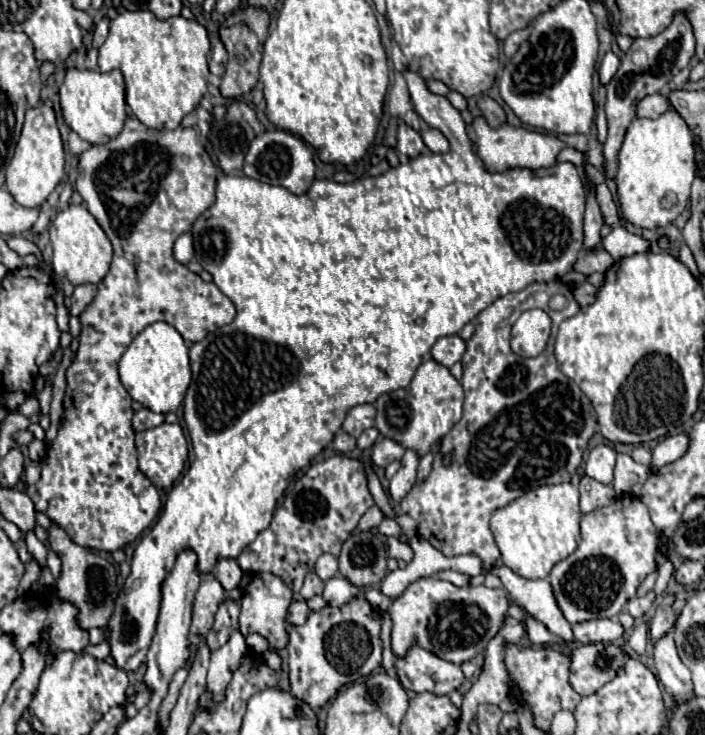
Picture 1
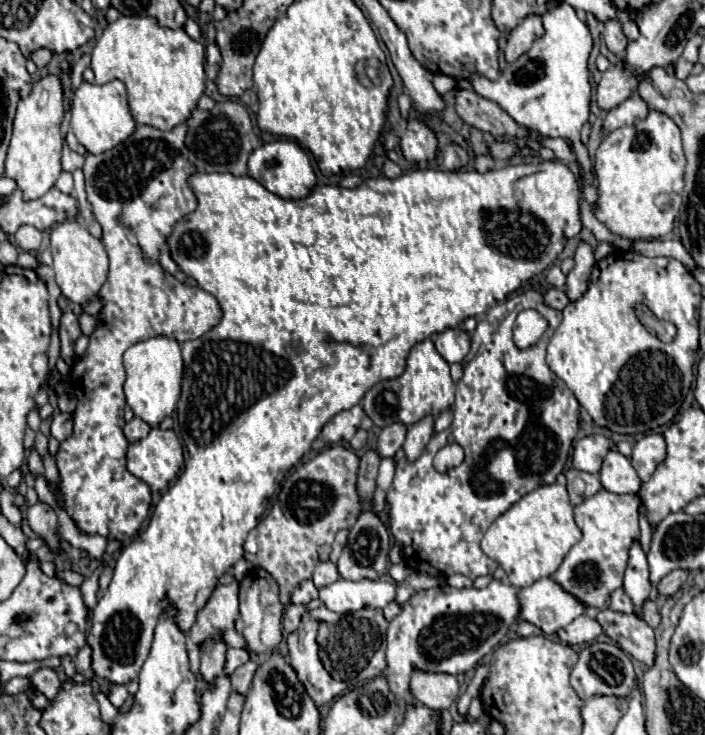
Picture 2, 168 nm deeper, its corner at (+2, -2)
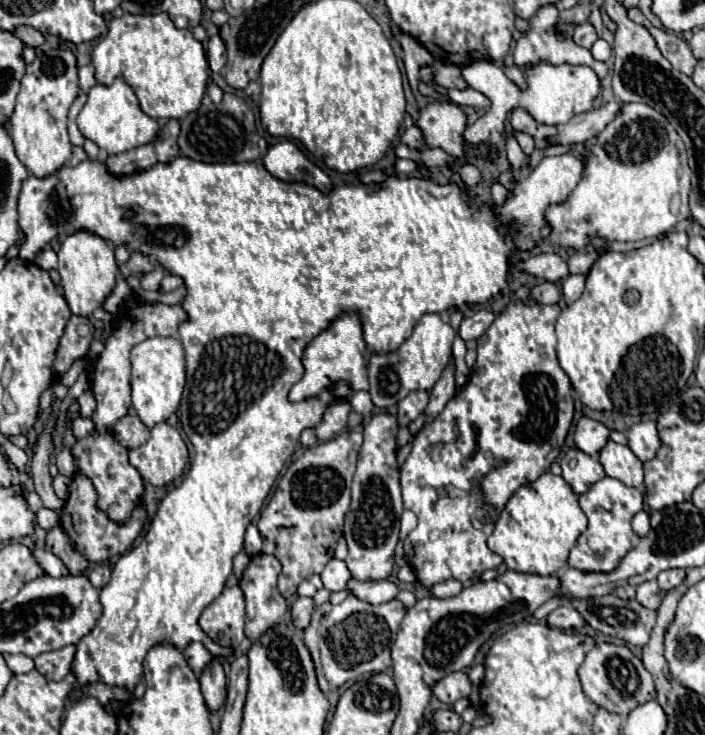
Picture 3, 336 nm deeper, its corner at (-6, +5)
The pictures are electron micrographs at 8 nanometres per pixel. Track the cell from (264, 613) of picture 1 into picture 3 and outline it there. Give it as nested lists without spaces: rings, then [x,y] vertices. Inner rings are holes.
[[[260,553],[260,555],[252,557],[250,565],[242,573],[240,589],[244,591],[244,597],[246,597],[246,637],[252,643],[258,641],[262,637],[262,633],[266,633],[268,629],[278,625],[288,609],[286,599],[278,593],[278,573],[280,571],[282,571],[282,565],[274,555]]]

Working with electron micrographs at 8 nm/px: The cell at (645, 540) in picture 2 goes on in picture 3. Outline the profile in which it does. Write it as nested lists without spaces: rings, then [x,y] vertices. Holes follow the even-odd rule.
[[[654,421],[636,423],[628,429],[628,447],[640,461],[650,461],[654,453],[658,453],[658,445],[662,445],[662,439],[658,437],[658,429]]]

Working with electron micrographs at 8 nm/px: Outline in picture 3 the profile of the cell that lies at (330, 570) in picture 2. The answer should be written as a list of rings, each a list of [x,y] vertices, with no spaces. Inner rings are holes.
[[[332,559],[326,569],[320,573],[322,583],[328,591],[342,591],[346,587],[346,581],[350,579],[350,571],[342,559]]]

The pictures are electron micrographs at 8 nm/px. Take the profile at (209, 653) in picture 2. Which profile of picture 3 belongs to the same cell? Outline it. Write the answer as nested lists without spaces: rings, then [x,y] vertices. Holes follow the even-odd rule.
[[[212,659],[206,665],[200,675],[200,685],[208,709],[220,709],[220,705],[226,701],[226,673],[220,659]]]

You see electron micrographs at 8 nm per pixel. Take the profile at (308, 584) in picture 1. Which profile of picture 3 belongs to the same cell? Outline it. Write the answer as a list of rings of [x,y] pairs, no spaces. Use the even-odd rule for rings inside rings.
[[[312,575],[312,577],[308,577],[308,579],[304,579],[304,581],[300,583],[298,595],[302,595],[302,597],[314,597],[314,593],[316,593],[318,589],[322,589],[322,581],[320,581],[318,575]]]

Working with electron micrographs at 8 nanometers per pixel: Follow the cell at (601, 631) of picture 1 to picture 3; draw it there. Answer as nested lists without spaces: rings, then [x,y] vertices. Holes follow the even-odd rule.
[[[562,605],[548,615],[548,625],[558,629],[580,629],[586,621],[582,621],[582,615],[572,605]]]

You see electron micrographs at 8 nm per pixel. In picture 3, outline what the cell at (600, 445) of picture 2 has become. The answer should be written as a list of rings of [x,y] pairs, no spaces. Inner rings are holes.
[[[582,417],[576,425],[576,433],[574,433],[574,441],[576,441],[576,447],[580,451],[584,451],[586,455],[590,457],[598,457],[602,447],[606,445],[606,441],[610,439],[610,429],[604,427],[600,421],[594,421],[594,419],[588,419],[588,417]]]

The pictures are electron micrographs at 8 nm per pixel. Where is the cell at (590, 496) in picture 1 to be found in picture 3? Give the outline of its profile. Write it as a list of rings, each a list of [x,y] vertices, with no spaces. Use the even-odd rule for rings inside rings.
[[[570,449],[562,457],[560,467],[562,467],[562,477],[570,483],[576,495],[586,493],[586,489],[590,489],[594,481],[600,481],[606,475],[602,463],[596,457],[590,457],[578,449]]]

